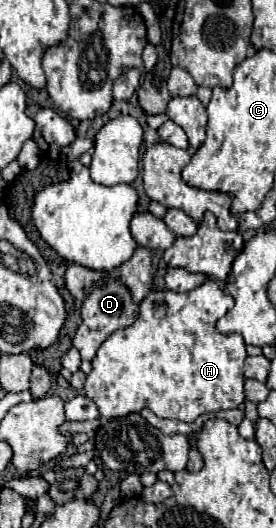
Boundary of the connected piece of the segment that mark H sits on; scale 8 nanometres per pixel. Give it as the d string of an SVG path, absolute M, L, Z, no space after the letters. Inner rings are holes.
M206 280L184 294L172 290L152 290L140 302L140 316L136 322L106 338L92 360L92 372L86 376L84 392L96 402L100 416L116 418L150 408L160 418L194 422L204 412L238 408L244 402L242 364L246 360L246 344L240 334L220 334L216 330L218 318L222 318L232 304L234 298L226 294L216 280Z

